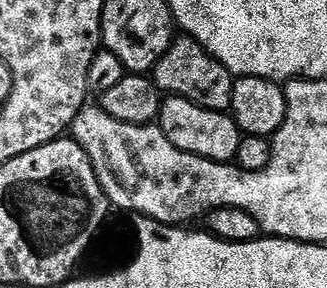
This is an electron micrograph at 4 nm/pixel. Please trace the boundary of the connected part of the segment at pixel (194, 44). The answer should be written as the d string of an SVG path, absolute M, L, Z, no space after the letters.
M178 35L175 36L165 55L158 60L158 66L152 71L152 80L163 94L183 97L205 109L226 113L232 103L236 78L220 62L215 61L199 41Z

